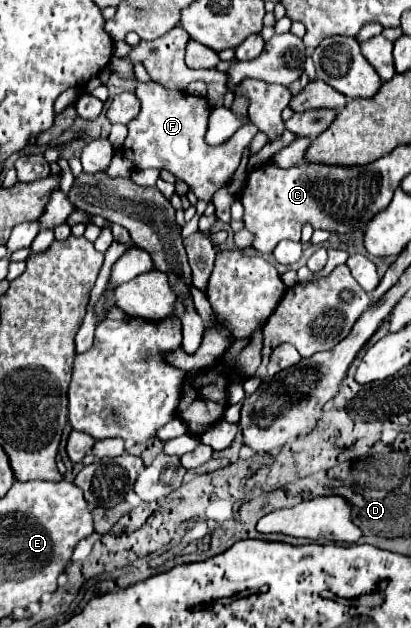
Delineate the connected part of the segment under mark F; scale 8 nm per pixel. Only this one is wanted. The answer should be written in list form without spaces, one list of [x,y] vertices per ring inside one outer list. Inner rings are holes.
[[[113,57],[109,67],[125,83],[135,85],[133,93],[141,101],[139,115],[127,125],[129,135],[123,143],[125,157],[137,169],[169,169],[177,179],[185,181],[191,187],[197,199],[211,203],[215,191],[219,191],[237,171],[243,151],[257,135],[255,125],[245,123],[237,133],[233,133],[227,143],[211,147],[203,139],[207,131],[207,117],[211,111],[211,105],[205,97],[189,95],[185,91],[169,91],[163,89],[163,85],[159,85],[157,81],[139,81],[135,77],[135,61],[127,57]]]

